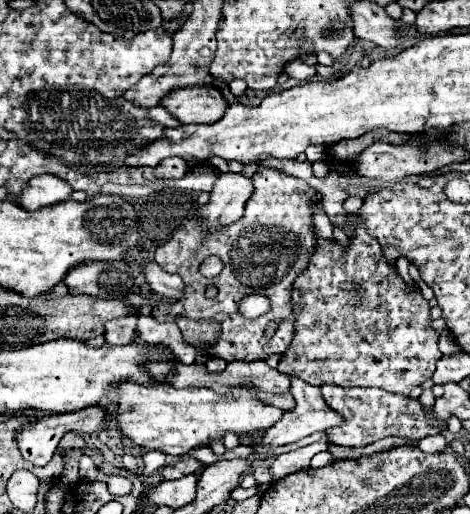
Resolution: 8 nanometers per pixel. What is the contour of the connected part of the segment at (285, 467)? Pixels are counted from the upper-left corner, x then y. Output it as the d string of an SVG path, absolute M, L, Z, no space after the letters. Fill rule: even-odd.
M320 440L320 442L314 442L310 446L304 446L304 448L296 448L292 452L286 452L286 454L280 454L274 458L274 462L270 464L270 474L272 474L272 480L282 480L284 476L288 474L294 474L294 472L300 472L300 470L306 470L312 456L326 450L326 440Z

